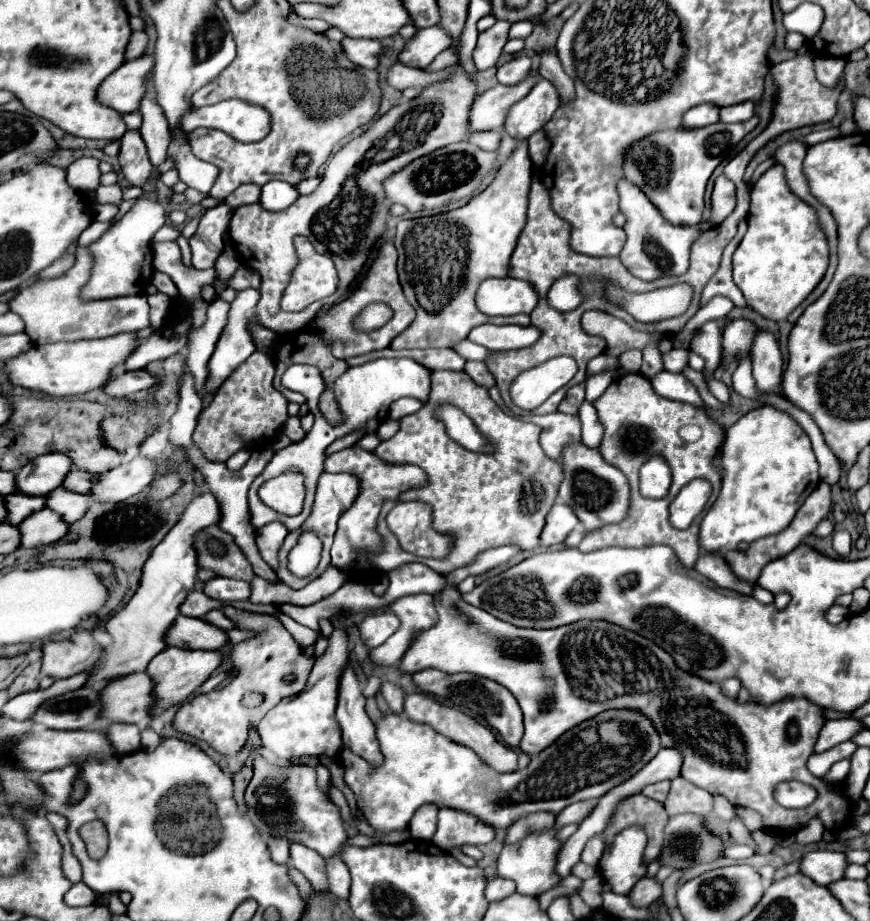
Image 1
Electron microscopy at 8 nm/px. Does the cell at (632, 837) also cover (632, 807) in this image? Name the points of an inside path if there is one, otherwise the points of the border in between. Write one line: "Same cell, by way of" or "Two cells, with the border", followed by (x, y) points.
Two cells, with the border (606, 845), (611, 844), (613, 838), (626, 827), (641, 825), (644, 827), (647, 835), (647, 847), (645, 848), (644, 857), (648, 864)

